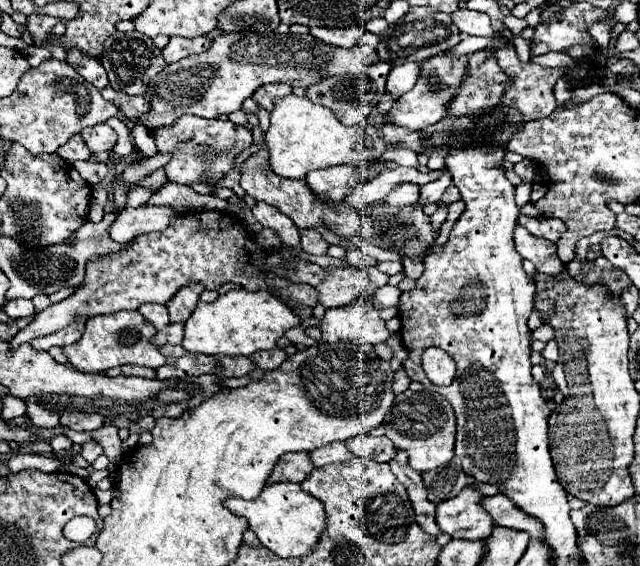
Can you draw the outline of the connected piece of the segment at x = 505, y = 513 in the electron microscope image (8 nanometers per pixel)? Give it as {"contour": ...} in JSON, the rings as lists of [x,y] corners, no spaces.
{"contour":[[[501,493],[493,495],[493,497],[483,497],[481,505],[493,517],[495,525],[525,531],[533,539],[541,539],[541,523],[537,523],[537,519],[529,519],[529,515],[517,511],[517,507],[513,507],[509,497],[505,497]]]}

